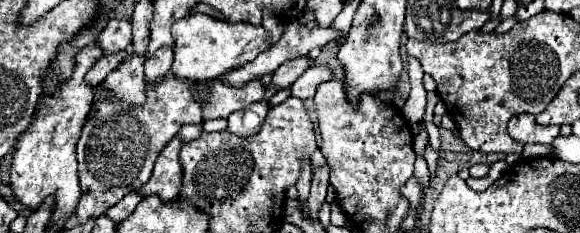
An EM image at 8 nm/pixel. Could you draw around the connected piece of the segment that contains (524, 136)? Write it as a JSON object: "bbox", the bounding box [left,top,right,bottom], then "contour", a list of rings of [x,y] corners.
{"bbox":[508,114,560,144],"contour":[[[518,114],[510,118],[508,134],[520,144],[552,144],[560,134],[560,126],[540,126],[532,114]]]}

